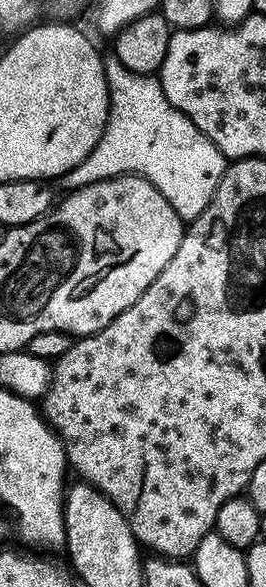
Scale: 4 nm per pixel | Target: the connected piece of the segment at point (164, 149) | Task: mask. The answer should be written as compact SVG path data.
M112 51L102 56L102 63L108 83L108 120L95 149L75 169L61 175L60 182L66 183L66 188L76 189L119 175L141 175L167 197L182 221L199 217L225 173L225 155L171 105L156 74L137 74L127 69Z

